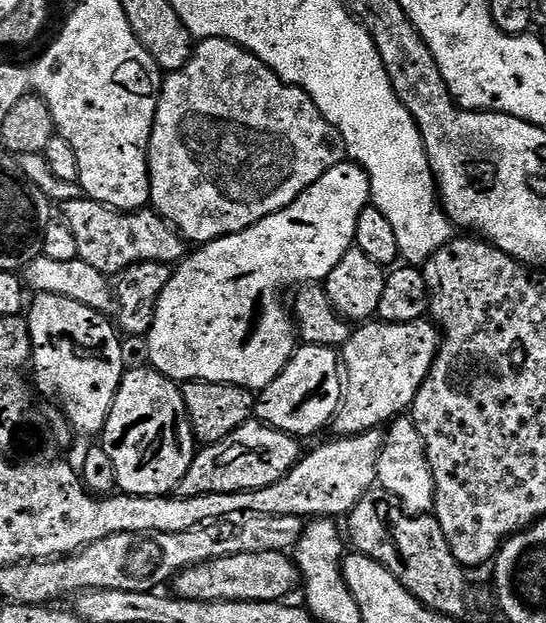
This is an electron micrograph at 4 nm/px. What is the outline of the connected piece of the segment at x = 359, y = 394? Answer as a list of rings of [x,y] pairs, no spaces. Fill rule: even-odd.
[[[427,319],[400,325],[360,324],[341,346],[345,384],[339,411],[331,422],[332,430],[340,438],[348,438],[386,426],[406,414],[415,402],[417,391],[431,374],[440,344],[440,330]]]

